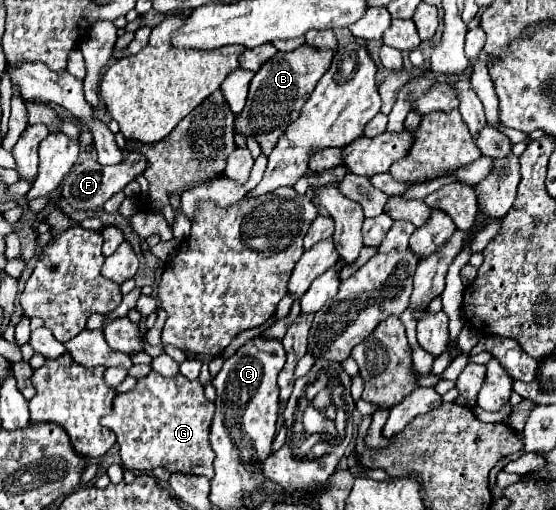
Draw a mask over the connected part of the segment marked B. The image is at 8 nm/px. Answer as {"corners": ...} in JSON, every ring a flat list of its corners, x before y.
{"corners":[[304,45,302,49,294,49,290,53,278,51,254,75,246,107,236,117,236,131,244,133,246,137,254,137,260,143,262,151,268,155,274,149,278,137,286,131,286,125,290,125,290,121,300,115,306,97,310,97,310,89,314,89,318,79,326,73,332,63,332,57,332,49,314,49,310,45]]}

